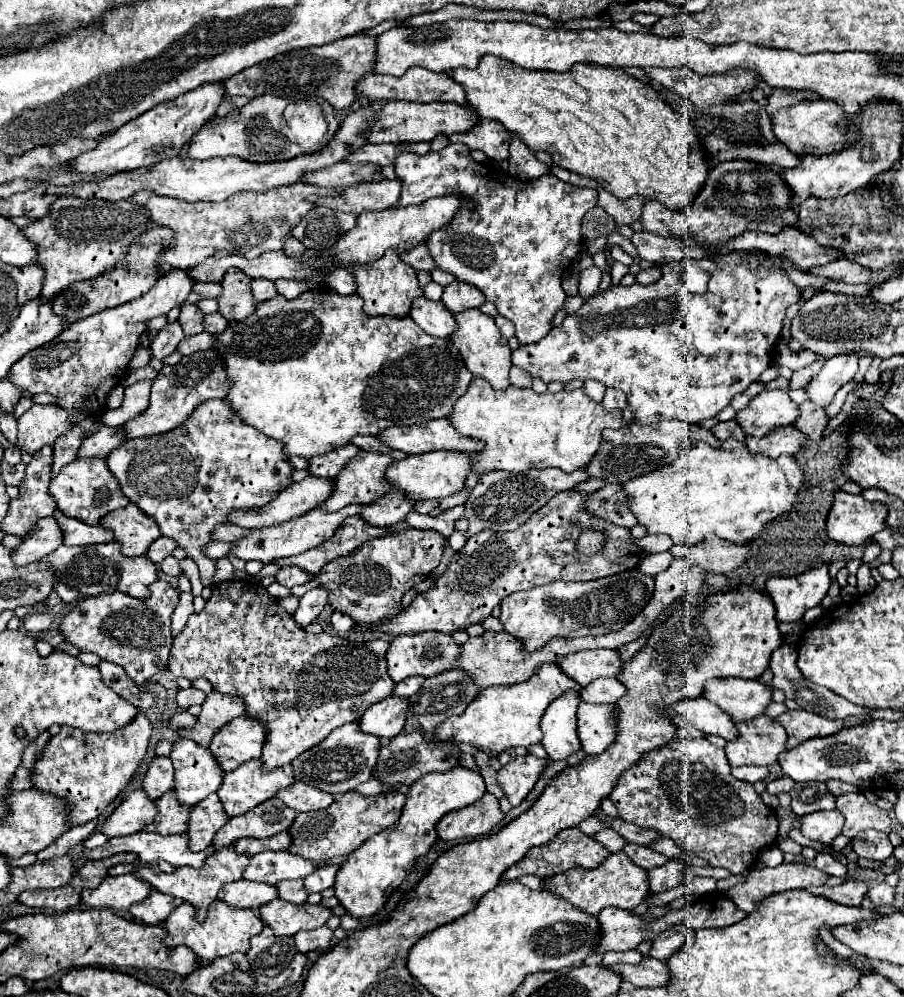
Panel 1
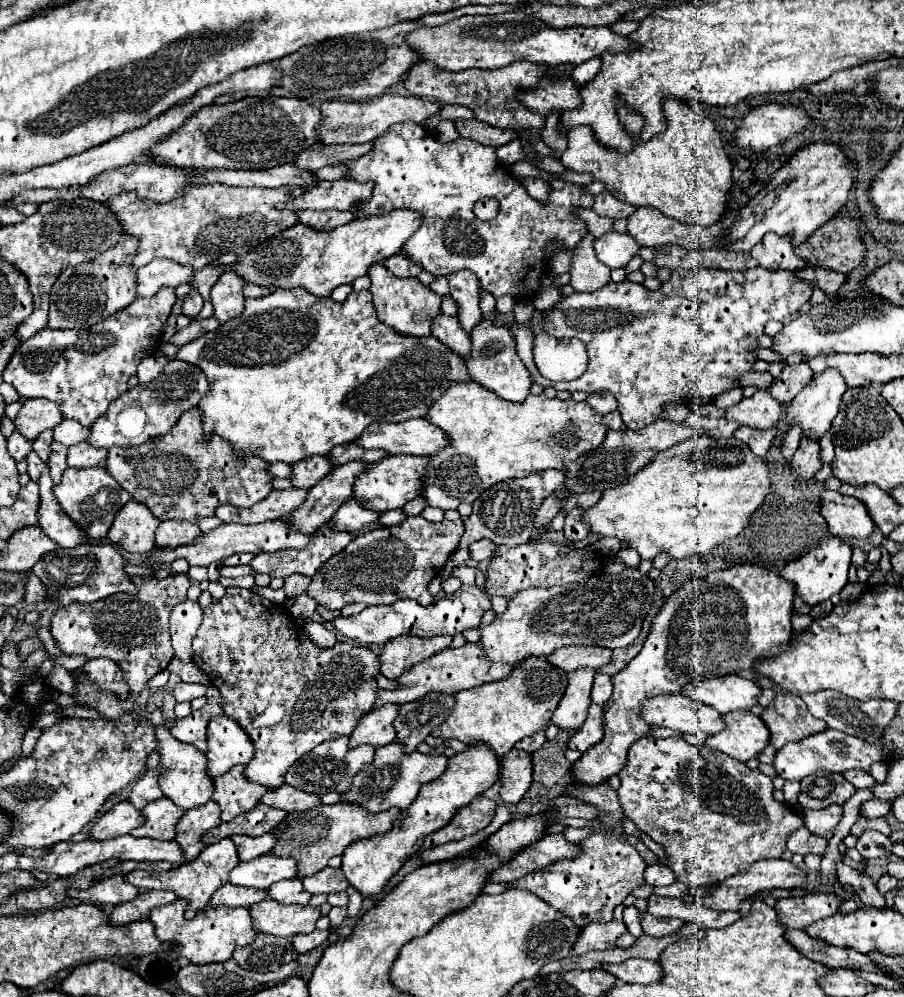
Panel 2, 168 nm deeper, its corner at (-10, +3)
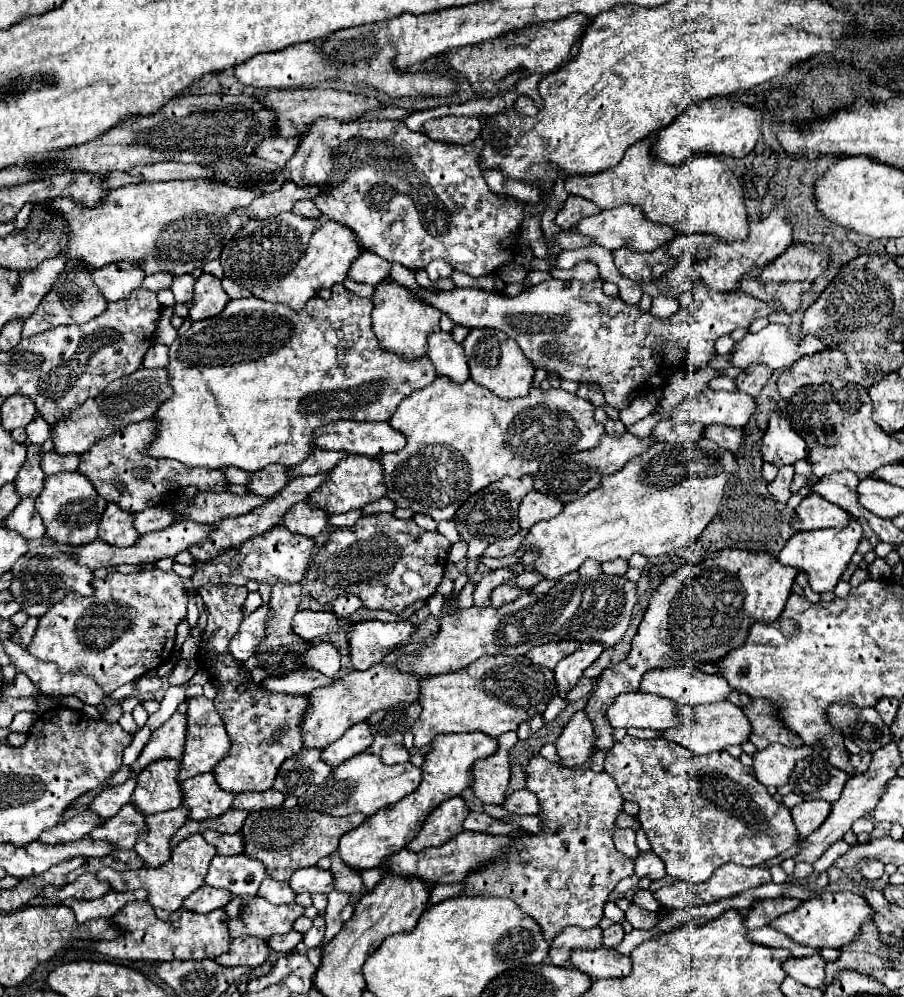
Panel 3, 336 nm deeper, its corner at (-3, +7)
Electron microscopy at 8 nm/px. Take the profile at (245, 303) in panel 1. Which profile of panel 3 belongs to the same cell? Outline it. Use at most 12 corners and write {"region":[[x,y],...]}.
{"region":[[201,274],[189,316],[205,320],[227,306],[221,278]]}

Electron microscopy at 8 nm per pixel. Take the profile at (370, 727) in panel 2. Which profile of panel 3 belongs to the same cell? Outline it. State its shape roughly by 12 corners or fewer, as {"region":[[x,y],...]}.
{"region":[[369,722],[355,724],[323,750],[339,766],[373,744]]}

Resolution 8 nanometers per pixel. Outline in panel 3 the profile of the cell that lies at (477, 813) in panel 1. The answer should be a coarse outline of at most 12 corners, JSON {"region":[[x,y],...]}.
{"region":[[461,796],[429,814],[406,846],[420,852],[463,832],[469,806]]}

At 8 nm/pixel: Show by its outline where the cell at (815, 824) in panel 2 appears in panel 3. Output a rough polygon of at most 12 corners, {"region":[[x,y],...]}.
{"region":[[803,802],[791,808],[801,836],[813,834],[827,820],[831,804]]}

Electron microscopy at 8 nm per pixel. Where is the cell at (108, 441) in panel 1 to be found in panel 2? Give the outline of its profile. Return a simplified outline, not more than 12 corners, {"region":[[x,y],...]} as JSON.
{"region":[[88,442],[68,448],[70,468],[104,464],[108,450]]}

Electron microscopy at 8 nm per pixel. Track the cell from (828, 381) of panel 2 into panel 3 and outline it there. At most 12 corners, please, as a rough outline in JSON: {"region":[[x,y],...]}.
{"region":[[777,408],[761,442],[765,462],[795,464],[809,444],[791,416]]}

